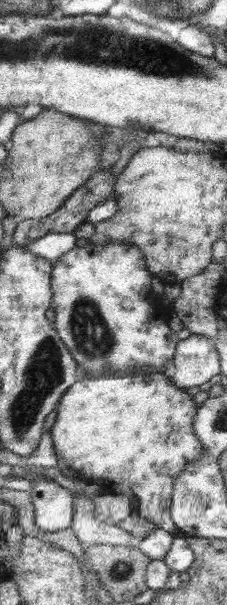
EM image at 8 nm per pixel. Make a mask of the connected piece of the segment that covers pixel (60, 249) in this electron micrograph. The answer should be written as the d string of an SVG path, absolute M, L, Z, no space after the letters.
M48 232L40 239L35 239L28 244L26 249L38 257L48 259L55 264L63 255L76 247L76 235L72 233Z

